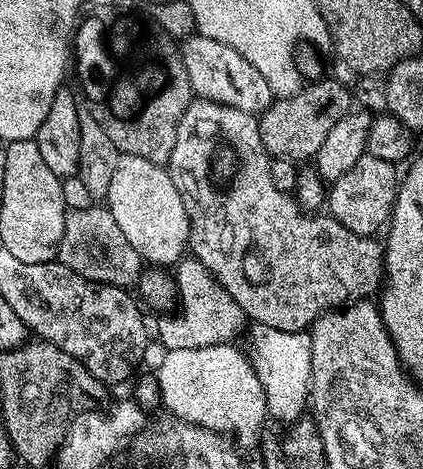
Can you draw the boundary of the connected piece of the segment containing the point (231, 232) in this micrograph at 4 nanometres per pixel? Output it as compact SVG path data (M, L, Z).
M192 100L178 125L178 139L174 141L174 151L170 153L166 168L170 179L174 179L174 187L178 187L182 195L182 203L186 207L188 249L191 256L199 260L216 283L233 297L234 303L238 303L249 322L266 327L278 327L280 331L302 333L311 330L312 324L323 313L339 309L354 301L371 298L381 288L384 280L384 245L376 242L375 236L354 235L350 227L342 227L342 223L338 223L330 215L316 217L320 215L304 210L292 193L278 191L278 187L274 187L274 182L270 180L270 158L262 143L260 122L253 114L238 111L234 107L226 107L217 101Z

